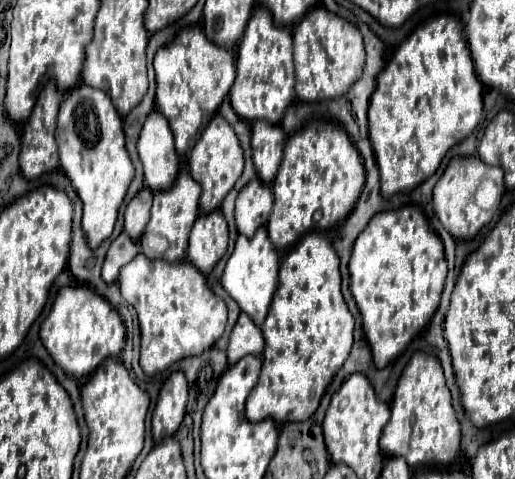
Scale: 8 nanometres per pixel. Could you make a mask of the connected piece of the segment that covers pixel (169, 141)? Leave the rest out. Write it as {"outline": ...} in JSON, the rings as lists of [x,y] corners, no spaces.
{"outline":[[[153,110],[143,124],[137,142],[139,160],[145,172],[145,184],[151,190],[167,190],[179,172],[179,158],[173,146],[173,134],[163,114]]]}

